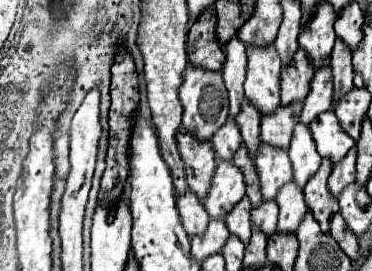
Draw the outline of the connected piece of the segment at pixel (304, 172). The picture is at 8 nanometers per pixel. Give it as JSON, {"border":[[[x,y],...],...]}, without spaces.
{"border":[[[298,123],[294,127],[294,135],[292,135],[292,143],[288,147],[288,155],[292,161],[292,169],[294,169],[294,179],[300,187],[306,185],[306,181],[318,171],[322,157],[316,151],[312,133],[308,127],[304,127],[304,123]]]}

